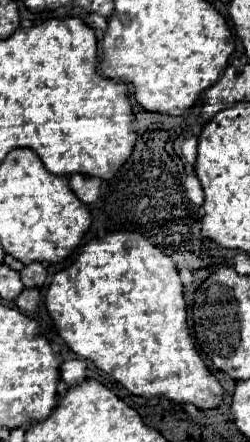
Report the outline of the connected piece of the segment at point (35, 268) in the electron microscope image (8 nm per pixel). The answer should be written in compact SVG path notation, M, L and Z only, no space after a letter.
M33 261L29 265L25 265L21 271L21 281L25 287L41 287L45 283L45 277L47 277L47 269L43 263L39 261Z

